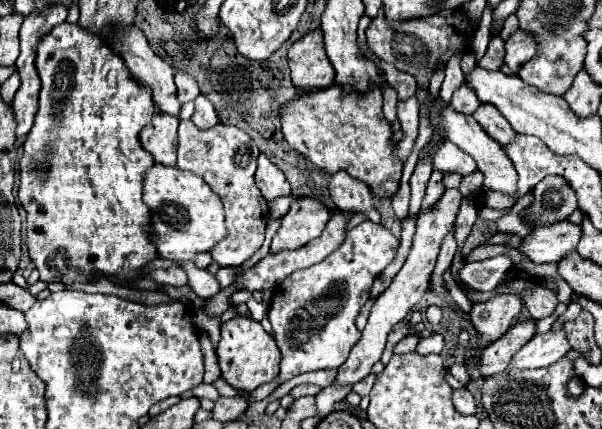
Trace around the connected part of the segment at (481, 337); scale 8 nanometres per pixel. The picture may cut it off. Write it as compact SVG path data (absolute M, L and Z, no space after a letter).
M500 295L472 307L470 321L478 333L478 343L464 355L464 365L472 381L482 379L478 371L482 351L508 331L508 327L518 319L520 311L522 311L522 297L518 295Z

